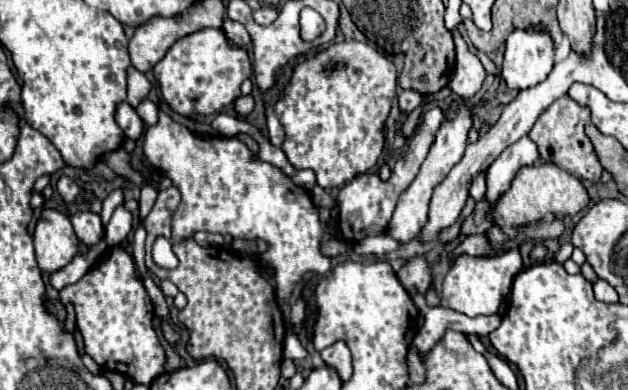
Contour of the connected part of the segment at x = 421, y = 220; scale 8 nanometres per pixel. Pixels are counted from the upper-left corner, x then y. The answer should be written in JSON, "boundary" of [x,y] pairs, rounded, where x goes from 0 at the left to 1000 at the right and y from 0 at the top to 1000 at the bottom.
{"boundary":[[[728,254],[715,269],[712,290],[709,290],[709,305],[702,310],[702,331],[696,341],[696,356],[693,367],[686,372],[683,382],[683,397],[680,408],[674,413],[664,454],[658,459],[658,469],[639,495],[635,505],[635,521],[632,521],[632,536],[626,546],[626,562],[619,572],[619,587],[616,597],[635,618],[635,623],[651,623],[654,613],[661,613],[661,603],[670,592],[670,582],[680,572],[680,541],[683,541],[683,515],[686,515],[686,495],[693,485],[693,474],[699,474],[709,449],[721,433],[721,423],[728,423],[740,392],[740,377],[744,377],[744,341],[750,336],[753,326],[753,290],[750,290],[750,274],[740,269],[737,254]]]}

